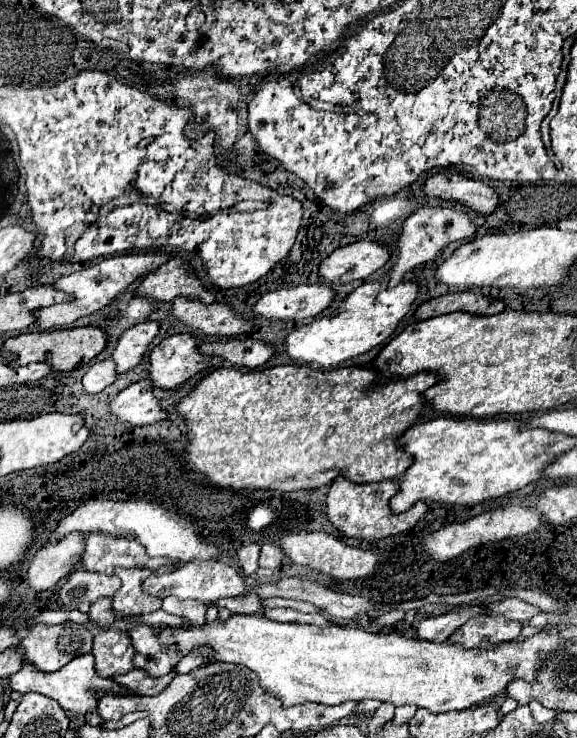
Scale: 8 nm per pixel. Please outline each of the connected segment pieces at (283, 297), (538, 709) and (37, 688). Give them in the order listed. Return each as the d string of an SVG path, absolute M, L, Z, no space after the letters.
M327 284L281 288L261 296L253 308L253 314L263 316L267 320L299 322L323 312L333 298L335 292Z
M529 702L529 708L531 708L531 714L533 714L533 718L535 718L537 722L553 722L560 713L543 708L539 702Z
M79 654L79 658L71 660L67 666L63 666L61 670L53 672L53 674L43 674L41 670L35 670L31 664L23 664L23 670L19 670L17 674L13 674L11 680L11 688L25 694L25 692L39 692L45 694L53 700L59 702L59 706L65 712L71 714L89 714L97 708L97 692L109 692L109 694L123 694L127 696L127 688L119 686L113 678L101 678L95 676L95 658L93 654Z

